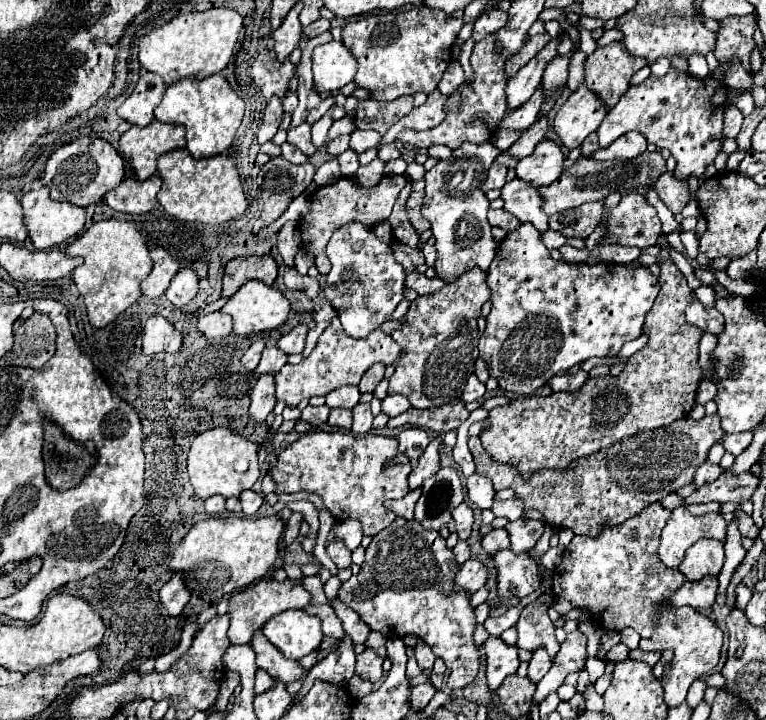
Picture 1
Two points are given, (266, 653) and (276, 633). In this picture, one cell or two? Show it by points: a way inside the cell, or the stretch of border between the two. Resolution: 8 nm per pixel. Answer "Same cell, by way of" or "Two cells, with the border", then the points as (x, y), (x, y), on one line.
Two cells, with the border (263, 628), (266, 638), (287, 659), (298, 660)

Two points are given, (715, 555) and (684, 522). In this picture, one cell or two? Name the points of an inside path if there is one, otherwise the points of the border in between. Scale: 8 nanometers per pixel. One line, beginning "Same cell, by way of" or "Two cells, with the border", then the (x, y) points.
Two cells, with the border (678, 569), (689, 547), (692, 547), (699, 539), (715, 538), (725, 542)

